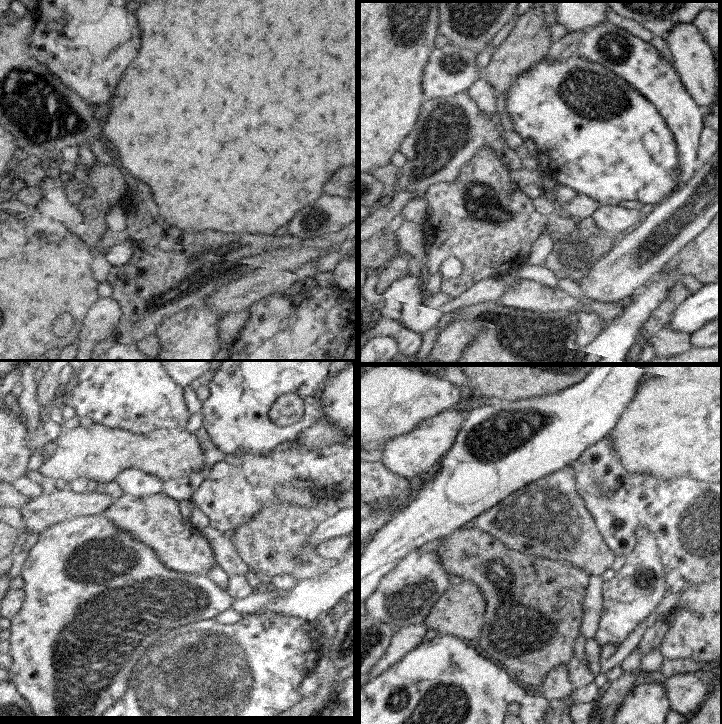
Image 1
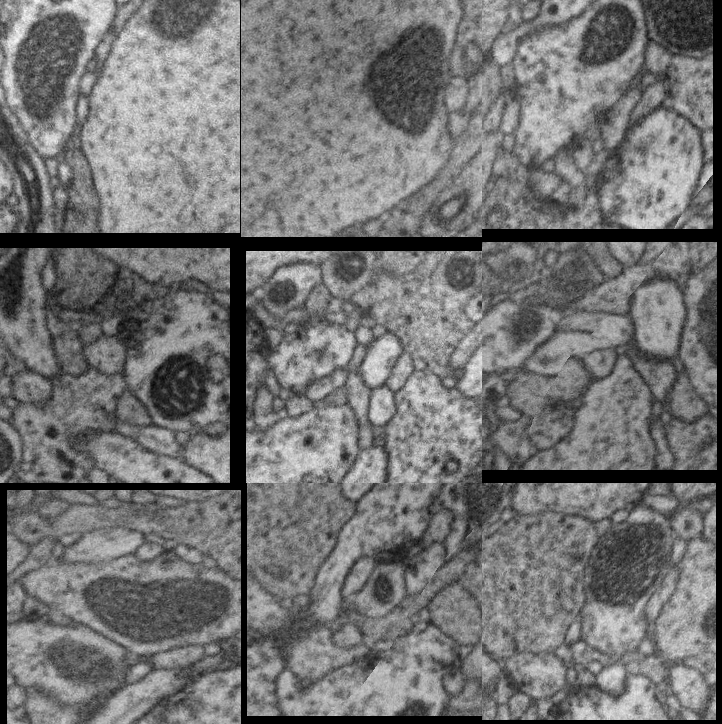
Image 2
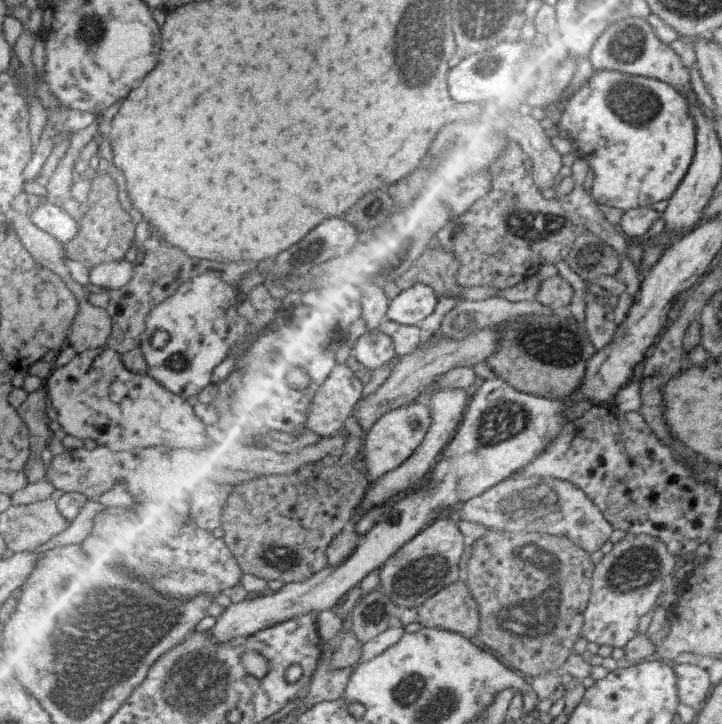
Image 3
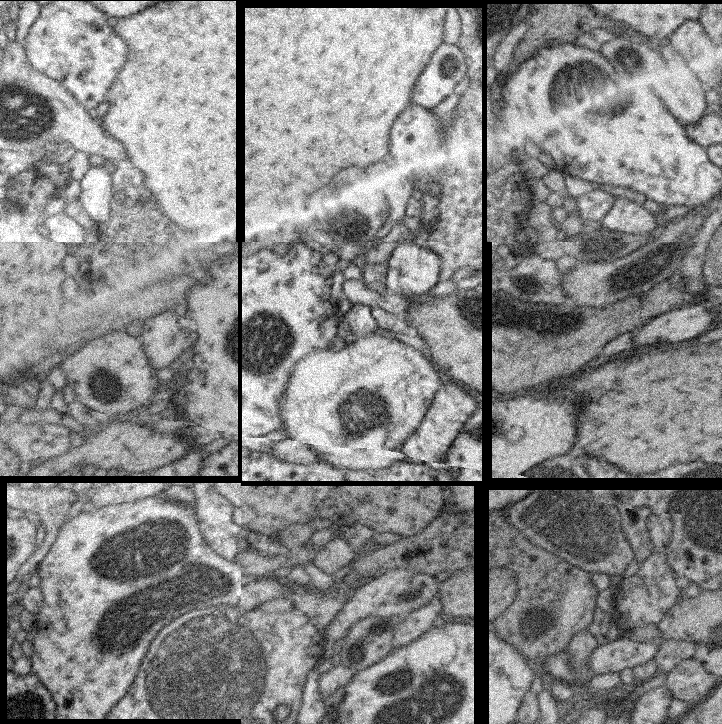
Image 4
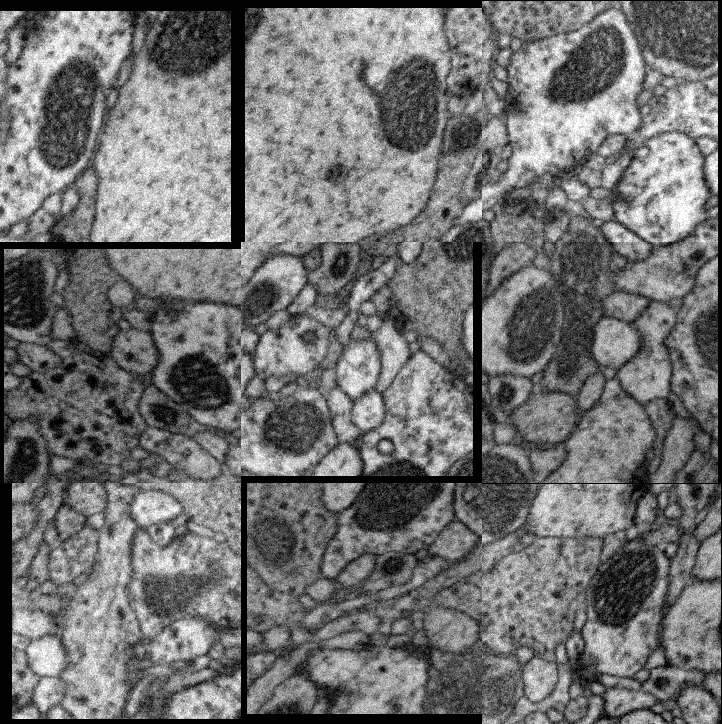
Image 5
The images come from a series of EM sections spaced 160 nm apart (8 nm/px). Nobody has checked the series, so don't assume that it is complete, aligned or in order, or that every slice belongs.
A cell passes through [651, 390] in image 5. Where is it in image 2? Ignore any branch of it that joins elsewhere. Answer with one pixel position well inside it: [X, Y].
[658, 312]

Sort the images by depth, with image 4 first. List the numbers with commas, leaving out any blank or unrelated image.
4, 1, 3, 2, 5

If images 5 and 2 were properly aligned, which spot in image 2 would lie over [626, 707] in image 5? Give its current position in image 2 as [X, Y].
[624, 694]

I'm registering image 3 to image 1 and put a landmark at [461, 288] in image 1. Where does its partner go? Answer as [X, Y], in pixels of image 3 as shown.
[483, 283]

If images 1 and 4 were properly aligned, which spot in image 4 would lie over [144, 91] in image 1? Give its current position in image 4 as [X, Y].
[136, 96]

